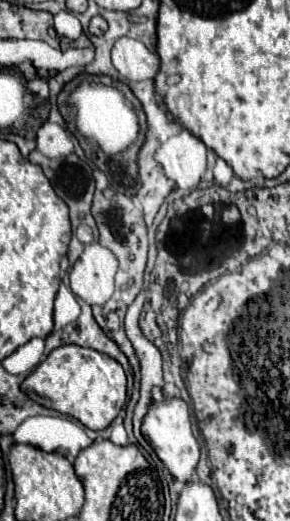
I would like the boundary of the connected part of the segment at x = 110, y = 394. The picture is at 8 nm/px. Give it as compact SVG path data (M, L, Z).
M61 345L21 383L21 391L43 407L71 415L85 427L99 431L111 425L127 399L127 377L123 367L111 357L79 345Z

